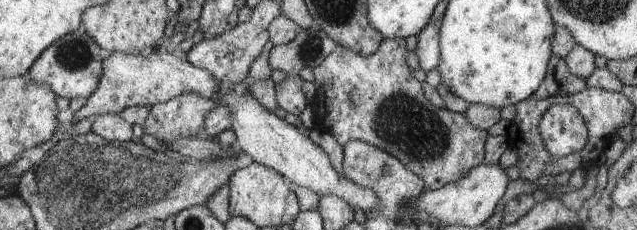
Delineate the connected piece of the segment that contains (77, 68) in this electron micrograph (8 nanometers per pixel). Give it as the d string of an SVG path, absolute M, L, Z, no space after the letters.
M80 26L76 31L65 35L64 38L58 39L52 46L44 51L33 63L32 69L28 71L27 76L42 85L48 85L55 92L58 97L66 97L66 99L74 99L74 97L86 97L96 91L96 85L100 85L102 73L102 63L109 58L111 53L102 51L100 45L93 38L89 36Z

